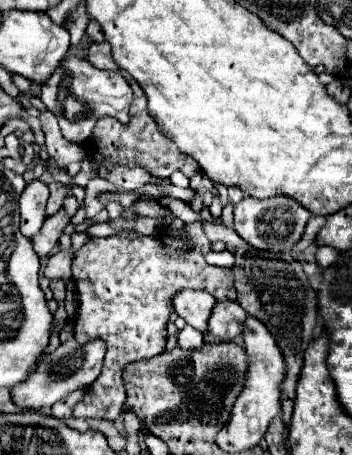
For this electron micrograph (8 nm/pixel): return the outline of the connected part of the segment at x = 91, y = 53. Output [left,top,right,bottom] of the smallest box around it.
[87,42,117,70]

